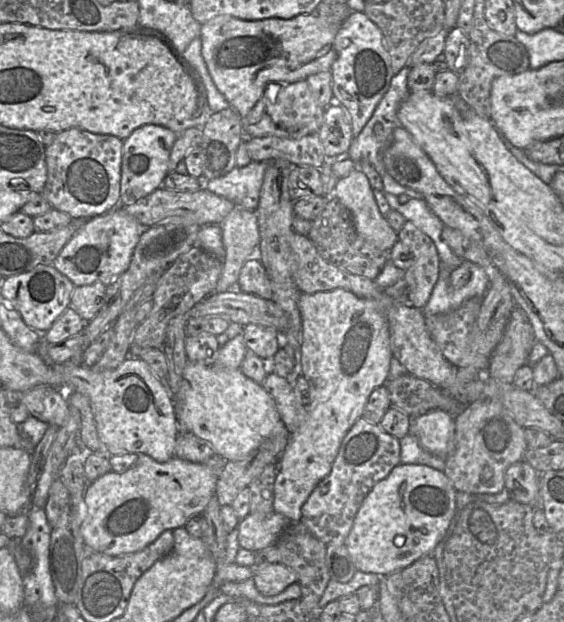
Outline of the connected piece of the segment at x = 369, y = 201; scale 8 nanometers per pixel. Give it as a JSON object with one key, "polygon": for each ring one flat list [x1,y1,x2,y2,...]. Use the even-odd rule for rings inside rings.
{"polygon":[[359,168,339,178,332,195,350,212,357,233,381,251,390,251,397,233,377,206,367,176]]}

